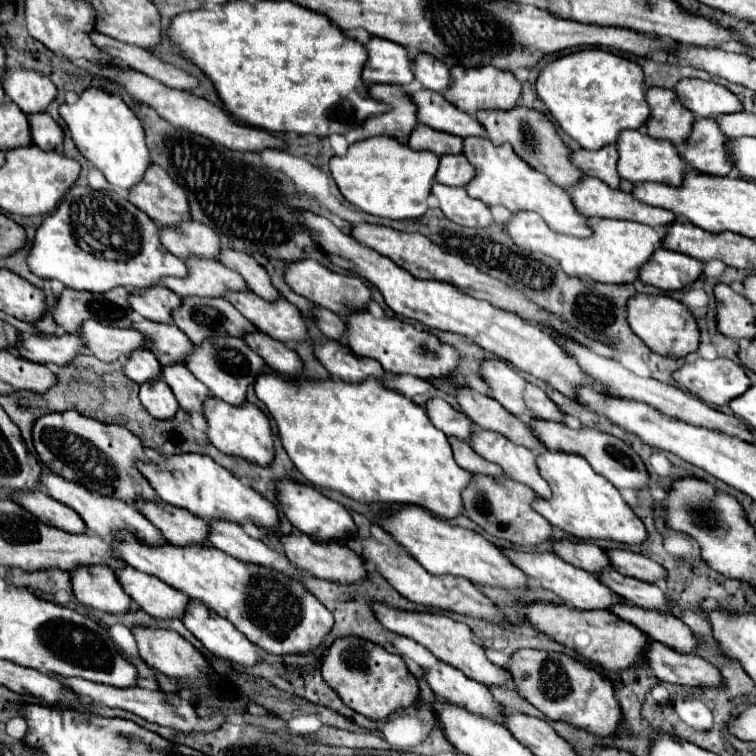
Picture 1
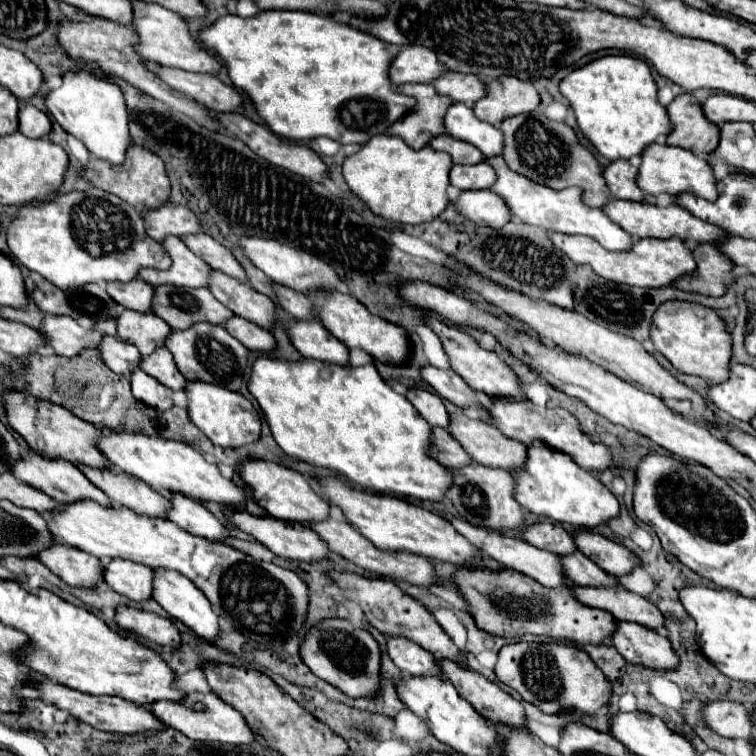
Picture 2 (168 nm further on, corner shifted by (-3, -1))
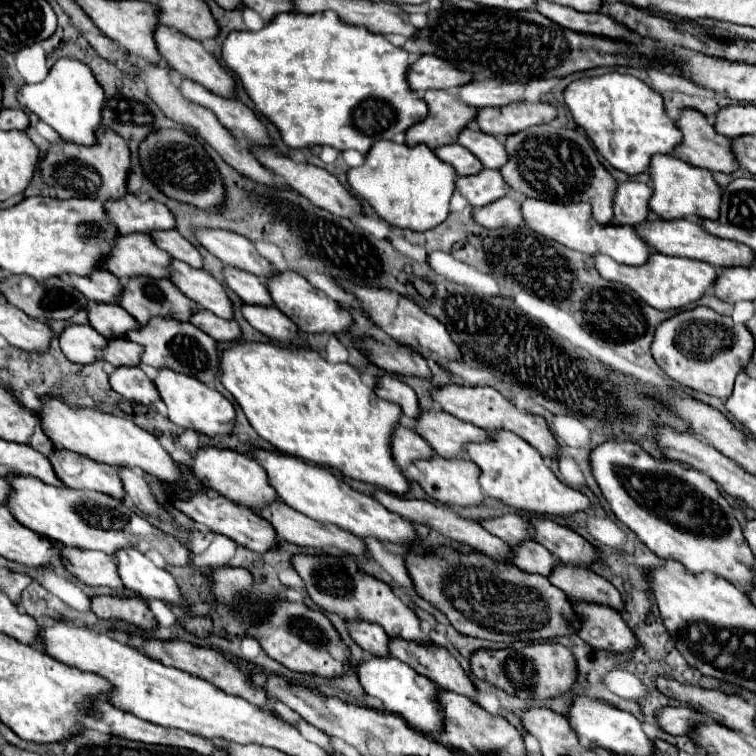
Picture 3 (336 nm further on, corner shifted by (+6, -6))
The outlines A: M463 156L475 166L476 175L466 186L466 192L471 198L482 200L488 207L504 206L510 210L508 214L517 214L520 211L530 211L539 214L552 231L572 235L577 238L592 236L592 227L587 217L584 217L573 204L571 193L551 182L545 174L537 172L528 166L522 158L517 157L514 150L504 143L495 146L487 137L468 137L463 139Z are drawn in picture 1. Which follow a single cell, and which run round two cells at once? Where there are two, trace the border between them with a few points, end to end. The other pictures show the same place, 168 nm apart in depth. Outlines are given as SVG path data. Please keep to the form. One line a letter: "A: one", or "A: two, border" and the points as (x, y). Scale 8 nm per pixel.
A: one

